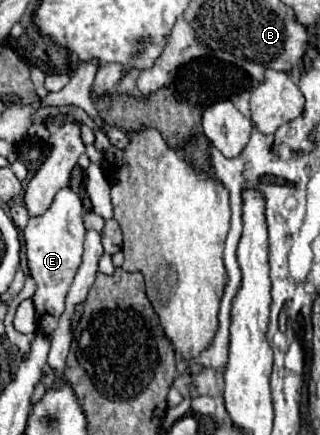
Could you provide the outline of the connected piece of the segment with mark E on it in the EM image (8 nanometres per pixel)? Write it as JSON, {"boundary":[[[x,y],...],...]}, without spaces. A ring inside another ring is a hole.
{"boundary":[[[69,187],[61,189],[55,195],[51,207],[43,215],[29,219],[27,227],[23,229],[23,237],[27,247],[29,275],[37,285],[33,295],[33,305],[37,313],[37,331],[45,337],[51,337],[59,317],[65,311],[65,297],[71,287],[71,281],[81,265],[83,237],[85,237],[81,199]]]}

